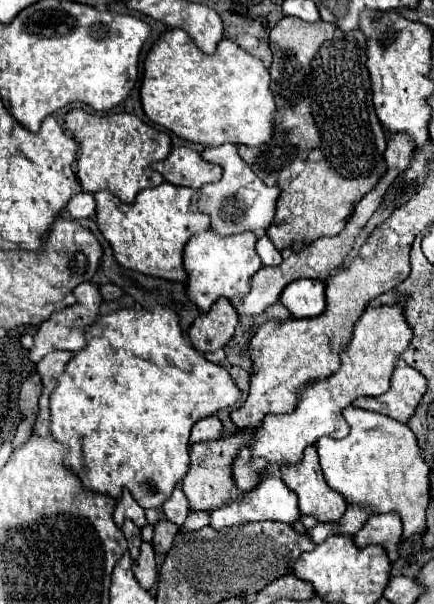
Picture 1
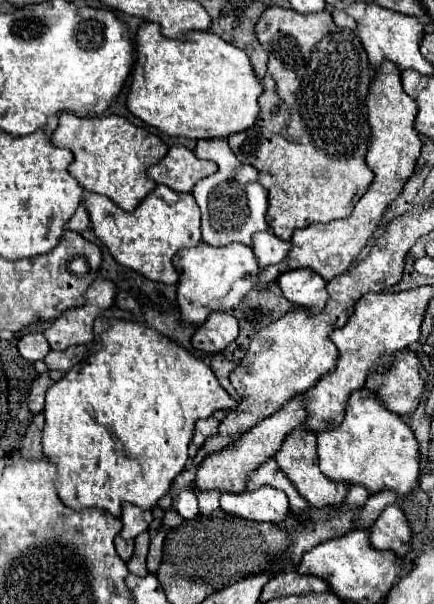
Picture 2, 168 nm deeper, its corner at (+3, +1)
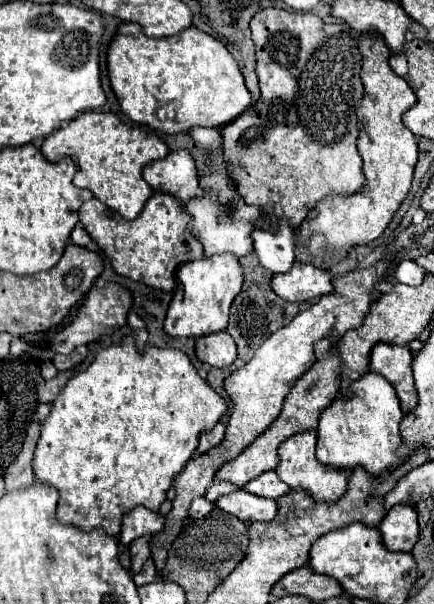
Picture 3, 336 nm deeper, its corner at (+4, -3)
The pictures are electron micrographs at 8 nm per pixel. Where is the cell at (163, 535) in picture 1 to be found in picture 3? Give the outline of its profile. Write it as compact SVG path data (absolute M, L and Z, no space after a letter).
M149 558L149 560L143 564L141 572L133 576L133 582L135 582L135 586L141 586L141 584L149 584L149 582L153 582L153 580L157 580L157 572L155 572L153 558Z

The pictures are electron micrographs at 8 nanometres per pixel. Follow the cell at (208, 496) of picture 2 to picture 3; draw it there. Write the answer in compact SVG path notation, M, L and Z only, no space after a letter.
M215 480L215 482L209 486L209 490L205 492L205 498L211 500L211 502L215 502L217 498L221 498L221 496L225 496L225 494L231 494L231 492L237 492L237 490L239 490L239 486L231 484L231 482Z

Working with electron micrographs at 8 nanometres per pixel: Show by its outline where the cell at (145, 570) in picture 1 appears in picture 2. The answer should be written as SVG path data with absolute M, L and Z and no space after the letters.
M142 532L136 536L136 548L134 548L134 556L130 558L128 562L128 570L136 576L146 576L148 570L146 570L146 554L148 554L148 542L150 542L150 536L148 532Z

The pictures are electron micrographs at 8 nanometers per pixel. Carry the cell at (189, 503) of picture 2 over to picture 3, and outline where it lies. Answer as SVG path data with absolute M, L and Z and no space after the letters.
M195 498L193 504L191 504L191 508L189 508L189 516L191 516L191 518L203 518L203 516L207 516L213 508L215 508L215 504L209 502L207 498Z

